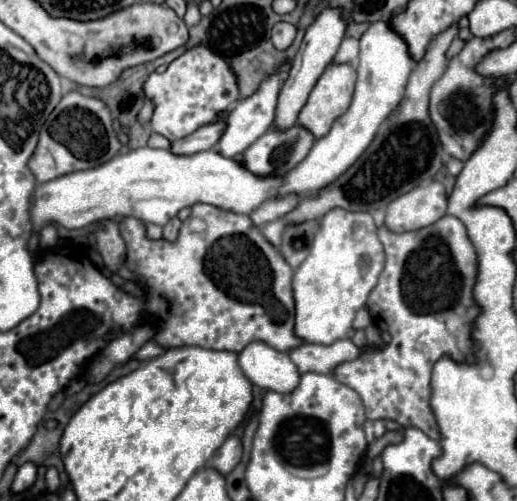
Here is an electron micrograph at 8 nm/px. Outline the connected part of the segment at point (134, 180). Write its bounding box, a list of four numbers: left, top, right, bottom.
[29,16,415,232]

